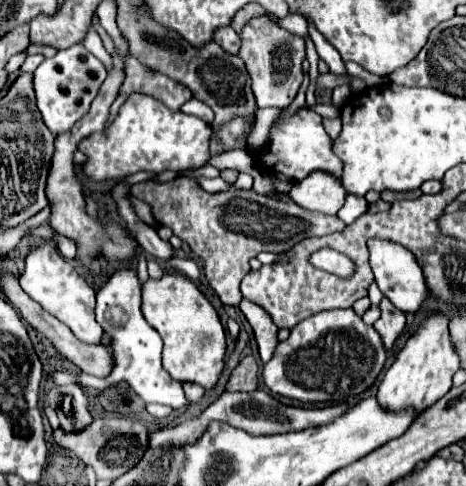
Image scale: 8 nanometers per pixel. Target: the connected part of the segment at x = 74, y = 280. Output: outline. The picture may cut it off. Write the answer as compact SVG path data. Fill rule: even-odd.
M44 239L36 243L28 257L24 273L20 275L20 287L38 301L48 313L52 313L56 319L60 319L64 325L70 327L70 331L80 339L82 343L96 345L102 343L102 327L94 319L94 303L96 293L94 289L78 275L78 271L58 253L58 241L56 239Z

